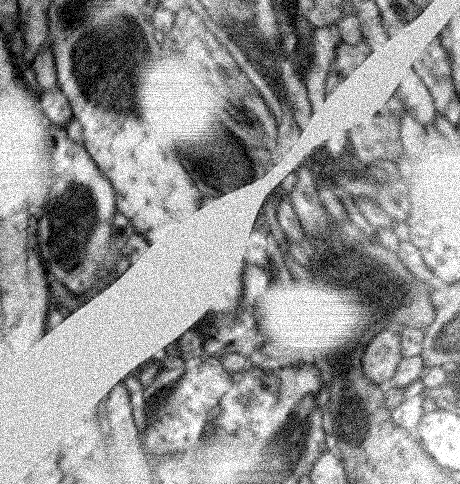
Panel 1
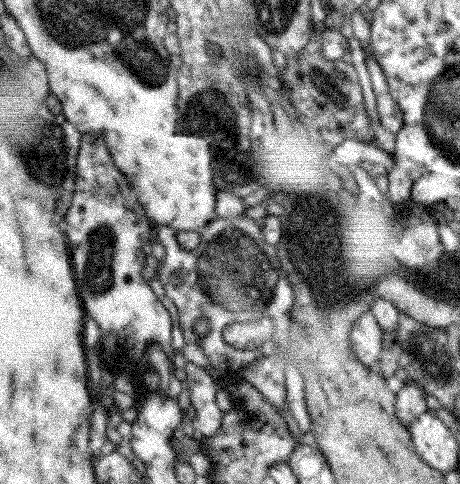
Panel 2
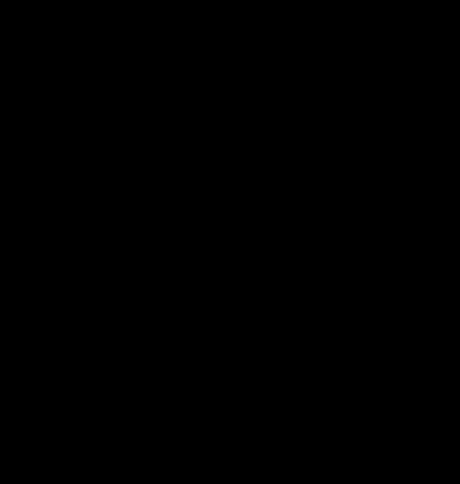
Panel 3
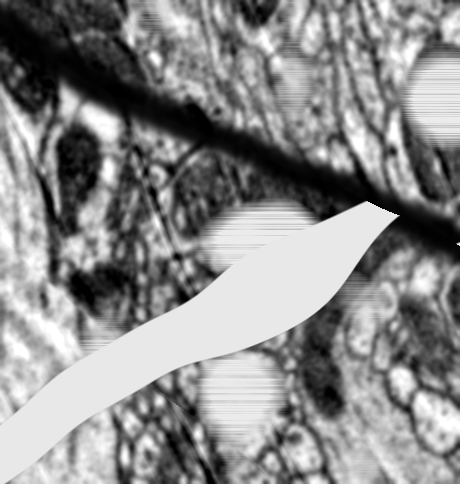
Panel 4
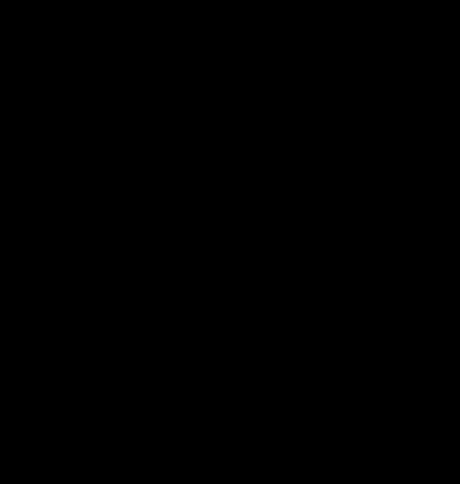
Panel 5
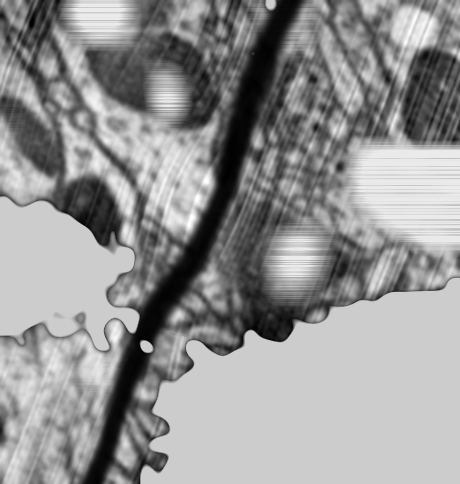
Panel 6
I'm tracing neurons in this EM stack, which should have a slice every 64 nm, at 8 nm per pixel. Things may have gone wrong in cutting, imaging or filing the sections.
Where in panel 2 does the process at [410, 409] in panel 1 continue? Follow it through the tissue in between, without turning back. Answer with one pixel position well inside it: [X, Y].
[410, 404]

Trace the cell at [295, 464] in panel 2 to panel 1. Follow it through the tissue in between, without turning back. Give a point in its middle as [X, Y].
[330, 476]

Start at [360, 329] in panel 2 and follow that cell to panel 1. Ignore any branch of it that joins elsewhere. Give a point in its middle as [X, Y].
[381, 358]

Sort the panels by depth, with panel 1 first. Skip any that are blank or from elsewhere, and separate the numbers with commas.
1, 6, 4, 2

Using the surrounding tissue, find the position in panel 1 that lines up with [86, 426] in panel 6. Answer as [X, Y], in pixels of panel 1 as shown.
[65, 468]

